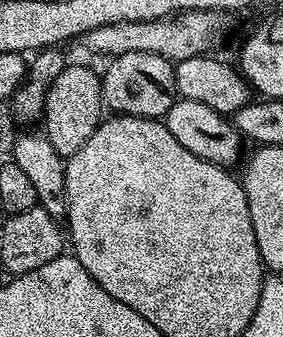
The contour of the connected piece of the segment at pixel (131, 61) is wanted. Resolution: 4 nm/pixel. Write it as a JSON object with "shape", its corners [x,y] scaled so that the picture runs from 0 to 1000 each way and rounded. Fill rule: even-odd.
{"shape":[[[428,157],[389,178],[378,202],[360,202],[364,237],[364,312],[382,332],[413,341],[466,341],[470,347],[512,347],[516,353],[572,356],[611,323],[625,273],[618,261],[618,196],[608,178],[555,157]]]}

